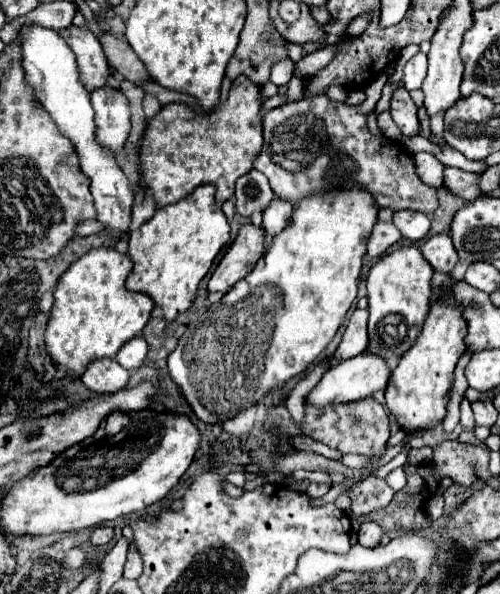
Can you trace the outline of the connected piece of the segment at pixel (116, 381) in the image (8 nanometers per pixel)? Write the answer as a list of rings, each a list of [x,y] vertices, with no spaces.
[[[108,358],[88,364],[82,376],[82,382],[86,384],[86,388],[98,394],[122,390],[126,388],[128,380],[130,380],[130,372],[122,368],[116,360],[108,360]]]

